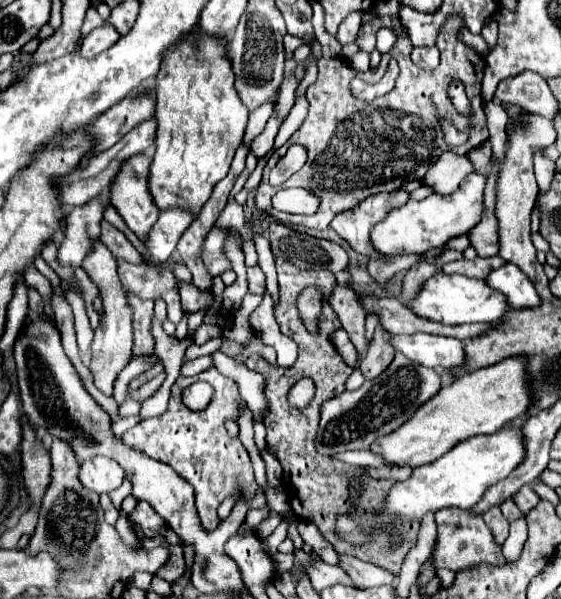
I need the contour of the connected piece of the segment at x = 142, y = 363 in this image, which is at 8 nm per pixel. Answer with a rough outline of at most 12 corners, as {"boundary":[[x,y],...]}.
{"boundary":[[154,352],[134,358],[116,380],[118,390],[126,390],[134,376],[160,364]]}

